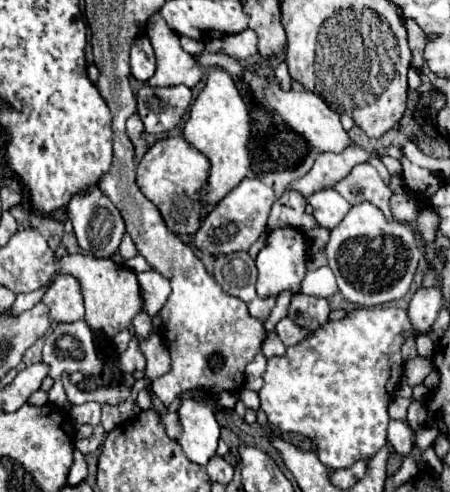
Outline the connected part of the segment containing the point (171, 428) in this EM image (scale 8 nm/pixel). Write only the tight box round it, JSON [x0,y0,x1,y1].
[162,412,182,440]

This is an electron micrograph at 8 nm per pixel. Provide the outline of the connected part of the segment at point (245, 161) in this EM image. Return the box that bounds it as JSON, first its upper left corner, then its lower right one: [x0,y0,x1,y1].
[184,68,250,206]

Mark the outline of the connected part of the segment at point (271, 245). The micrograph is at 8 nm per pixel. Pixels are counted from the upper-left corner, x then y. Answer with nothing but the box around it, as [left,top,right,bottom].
[256,228,308,298]

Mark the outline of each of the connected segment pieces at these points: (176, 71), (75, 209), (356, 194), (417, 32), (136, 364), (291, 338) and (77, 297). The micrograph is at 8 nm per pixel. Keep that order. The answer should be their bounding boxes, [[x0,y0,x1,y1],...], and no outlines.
[[146,12,200,88],[68,186,126,258],[334,164,392,220],[404,20,426,50],[120,334,146,374],[276,318,310,346],[42,274,84,322]]

